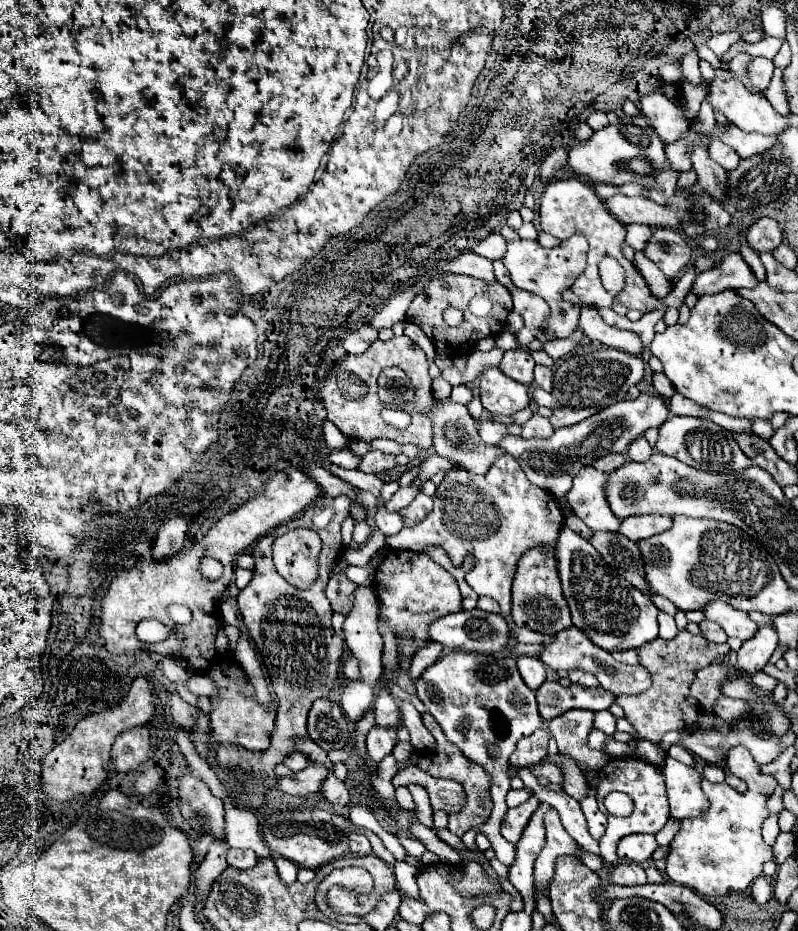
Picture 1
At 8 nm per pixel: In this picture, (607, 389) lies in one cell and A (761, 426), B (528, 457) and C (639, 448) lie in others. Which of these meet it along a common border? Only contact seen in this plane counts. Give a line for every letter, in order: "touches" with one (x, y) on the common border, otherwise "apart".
A: apart
B: touches (590, 415)
C: apart

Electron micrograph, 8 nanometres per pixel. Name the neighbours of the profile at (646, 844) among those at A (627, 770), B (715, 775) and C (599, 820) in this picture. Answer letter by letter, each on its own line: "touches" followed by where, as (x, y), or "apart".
A: touches (627, 835)
B: apart
C: apart

